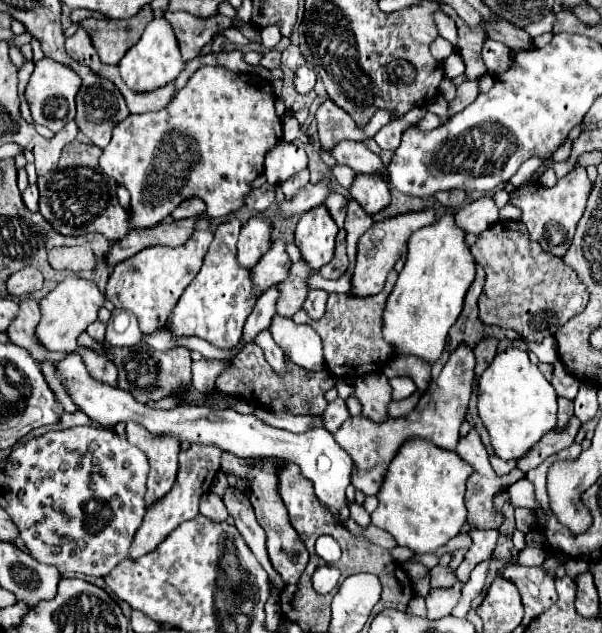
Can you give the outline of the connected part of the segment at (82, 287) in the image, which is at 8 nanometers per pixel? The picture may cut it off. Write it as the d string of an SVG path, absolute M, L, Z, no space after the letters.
M75 277L63 279L39 303L41 307L41 321L37 325L39 341L51 351L75 351L79 333L85 331L93 321L97 321L97 311L103 307L103 303L105 303L105 295L99 291L99 287L93 281L75 279Z

